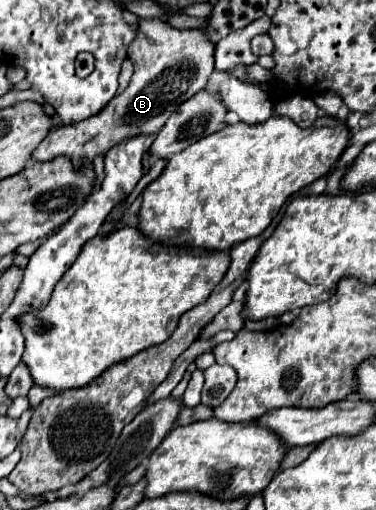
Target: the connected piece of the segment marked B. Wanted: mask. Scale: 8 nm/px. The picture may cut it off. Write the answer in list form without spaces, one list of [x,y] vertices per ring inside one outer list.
[[[141,19],[137,37],[135,37],[133,45],[129,47],[129,59],[135,67],[135,73],[133,73],[129,85],[125,87],[125,91],[115,95],[105,105],[105,109],[101,109],[93,117],[87,117],[87,119],[71,123],[71,125],[61,125],[61,123],[53,125],[53,129],[49,129],[47,137],[33,151],[33,161],[53,161],[55,157],[63,155],[73,163],[73,169],[83,169],[95,157],[105,155],[111,147],[119,145],[121,141],[127,141],[137,135],[155,135],[161,129],[161,125],[165,125],[165,121],[169,119],[173,109],[177,109],[183,101],[191,99],[195,93],[199,93],[205,87],[205,77],[209,77],[209,73],[215,69],[213,67],[213,43],[209,43],[207,37],[199,33],[199,29],[179,31],[179,29],[169,27],[161,19]]]

